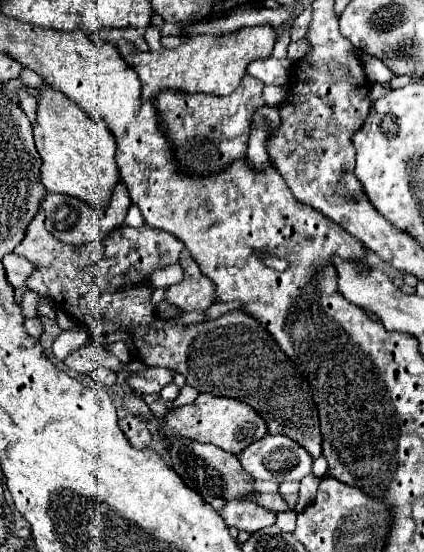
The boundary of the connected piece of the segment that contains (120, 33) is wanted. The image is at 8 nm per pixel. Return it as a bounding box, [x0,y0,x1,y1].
[91,29,149,51]

